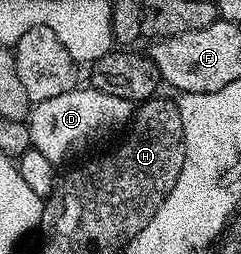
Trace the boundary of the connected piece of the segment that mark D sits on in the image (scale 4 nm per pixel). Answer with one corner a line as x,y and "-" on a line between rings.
92,88
63,92
63,96
43,100
30,109
27,121
33,141
32,149
43,152
47,160
61,164
64,158
79,153
88,142
95,141
100,134
105,134
116,126
124,127
134,113
134,103
123,100
119,96
107,96
107,92
99,92

